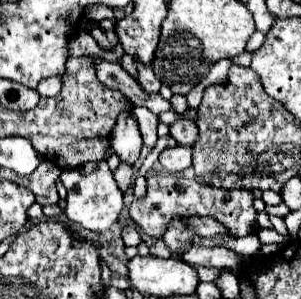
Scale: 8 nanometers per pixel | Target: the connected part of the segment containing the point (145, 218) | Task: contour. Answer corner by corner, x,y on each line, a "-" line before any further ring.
153,175
147,179
147,197
133,199
131,203
131,219
133,223
145,231
149,237
163,237
169,223
175,217
213,217
221,225
225,225
233,237
251,235
257,227
257,211
253,207
253,193
245,189
215,189
211,185
199,183
195,179
179,179
169,175

